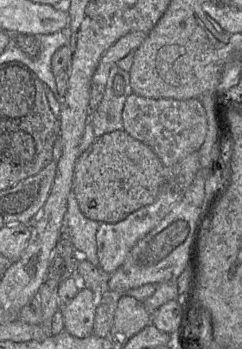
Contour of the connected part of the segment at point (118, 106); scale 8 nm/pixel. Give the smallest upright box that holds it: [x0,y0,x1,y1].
[89,65,134,138]

